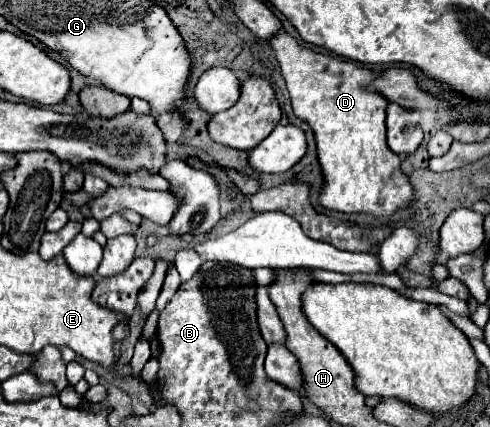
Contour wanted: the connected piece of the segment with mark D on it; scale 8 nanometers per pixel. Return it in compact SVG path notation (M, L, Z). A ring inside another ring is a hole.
M277 31L267 43L271 45L275 59L279 61L283 79L287 79L293 113L299 119L307 121L315 133L317 159L319 159L321 175L323 175L323 187L317 197L317 203L329 211L365 213L365 215L373 215L373 217L391 217L393 213L409 207L415 199L413 185L409 183L409 177L403 175L403 171L401 171L401 157L397 153L389 151L389 147L385 143L387 101L381 95L369 93L365 89L369 85L369 81L375 79L377 73L369 71L367 67L361 67L359 63L305 49L285 31Z

